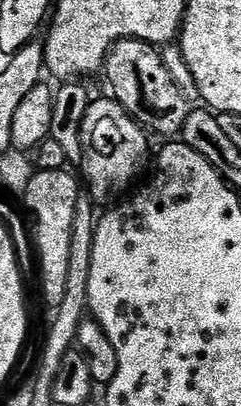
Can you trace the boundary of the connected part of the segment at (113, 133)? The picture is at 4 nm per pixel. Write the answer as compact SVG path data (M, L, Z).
M93 100L82 119L80 137L82 157L81 170L84 169L89 182L86 189L93 202L101 203L120 194L133 179L140 165L148 157L149 134L144 127L116 102Z

